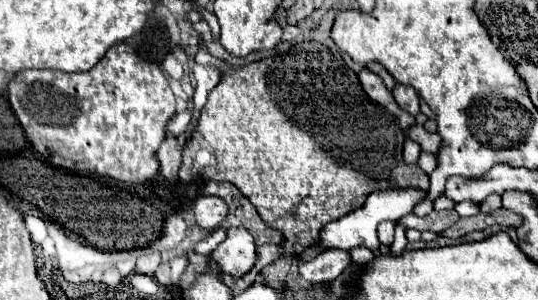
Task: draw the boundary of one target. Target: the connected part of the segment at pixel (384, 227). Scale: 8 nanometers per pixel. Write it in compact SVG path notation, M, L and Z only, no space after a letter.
M383 221L379 225L379 241L383 245L389 245L393 241L393 229L395 229L395 223L391 223L391 221Z

